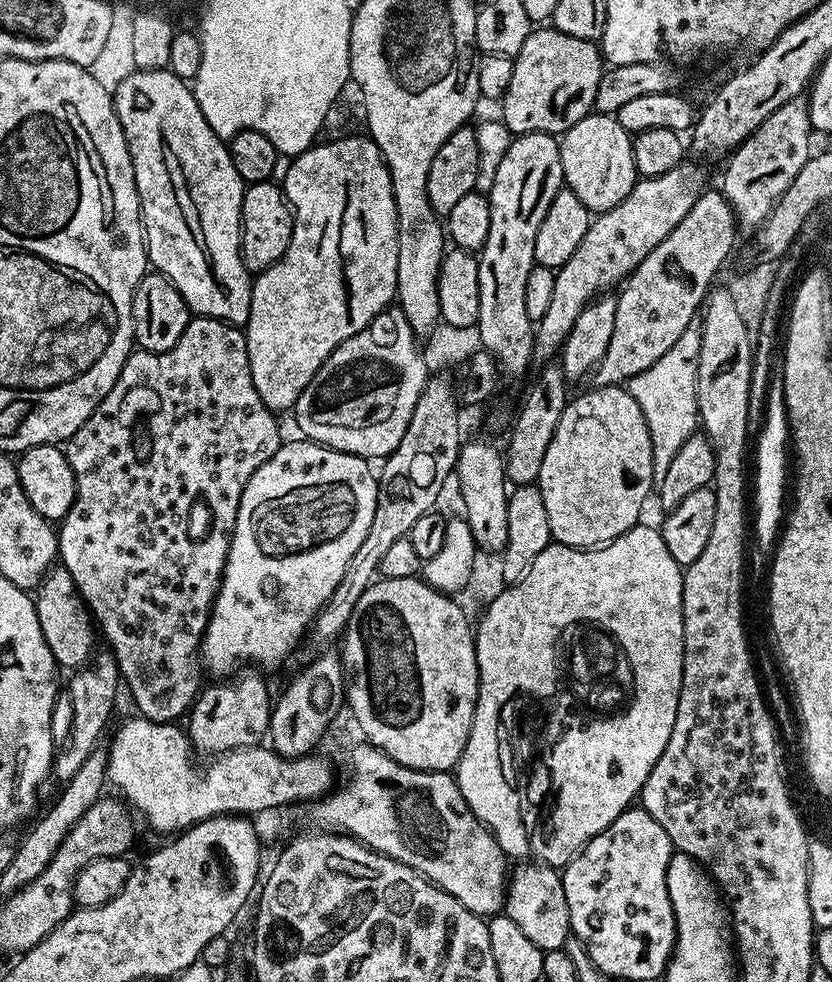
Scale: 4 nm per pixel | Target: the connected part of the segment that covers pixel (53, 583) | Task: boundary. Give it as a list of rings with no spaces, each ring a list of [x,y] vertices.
[[[62,566],[53,567],[35,589],[34,599],[38,622],[42,626],[42,638],[46,638],[46,646],[50,646],[50,654],[54,654],[57,665],[61,669],[68,668],[67,670],[79,670],[85,667],[94,652],[94,647],[92,648],[92,628],[94,632],[94,621],[92,613],[88,611],[87,604],[80,597],[80,591],[76,589],[74,578],[70,578],[70,574]]]

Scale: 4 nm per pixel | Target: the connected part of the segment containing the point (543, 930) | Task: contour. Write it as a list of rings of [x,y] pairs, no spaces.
[[[551,863],[519,865],[516,873],[511,873],[506,884],[506,915],[518,926],[534,946],[538,946],[543,952],[549,952],[555,948],[563,948],[572,932],[570,922],[570,906],[566,906],[566,894],[564,893],[564,881],[561,873]]]

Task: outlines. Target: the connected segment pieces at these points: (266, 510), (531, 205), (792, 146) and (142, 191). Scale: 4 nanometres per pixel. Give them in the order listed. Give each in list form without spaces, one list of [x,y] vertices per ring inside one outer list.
[[[307,438],[295,439],[281,443],[274,458],[262,462],[242,490],[224,576],[198,653],[203,671],[216,676],[212,678],[231,678],[249,666],[278,667],[311,629],[316,615],[342,582],[354,550],[362,546],[370,522],[374,522],[380,485],[377,473],[368,465],[371,463],[365,457],[326,448]]]
[[[525,132],[517,135],[513,139],[506,154],[499,163],[497,173],[494,174],[493,188],[487,192],[488,205],[490,206],[490,234],[486,234],[484,247],[478,253],[480,265],[478,266],[478,318],[476,328],[480,331],[480,347],[487,351],[496,359],[499,371],[506,377],[520,376],[532,364],[532,342],[534,339],[534,321],[530,314],[526,314],[526,278],[530,278],[530,270],[537,267],[534,258],[534,238],[538,238],[538,226],[542,226],[542,218],[546,218],[546,210],[550,210],[550,202],[554,202],[554,194],[558,194],[560,189],[565,187],[564,171],[562,170],[562,154],[560,153],[560,141],[550,132]]]
[[[798,95],[790,102],[778,106],[778,110],[774,110],[774,114],[770,114],[770,118],[766,118],[766,122],[762,122],[762,126],[758,126],[758,130],[747,136],[739,148],[727,157],[728,165],[724,168],[722,195],[730,202],[732,215],[741,229],[756,230],[768,219],[772,208],[779,203],[810,157],[808,147],[812,144],[812,136],[814,137],[814,129],[808,117],[807,99],[803,95]]]
[[[159,68],[153,72],[132,71],[130,75],[117,86],[114,93],[114,103],[118,122],[124,131],[124,137],[130,150],[130,158],[134,166],[134,182],[138,190],[140,199],[140,219],[144,221],[144,243],[148,250],[149,265],[159,275],[166,276],[168,281],[177,288],[182,294],[182,298],[188,304],[189,313],[196,316],[209,316],[215,320],[223,320],[225,324],[233,326],[247,325],[248,315],[250,314],[250,298],[252,297],[252,280],[248,267],[244,264],[244,259],[240,257],[240,211],[244,201],[244,189],[246,182],[234,170],[234,162],[228,153],[228,145],[221,140],[214,130],[210,130],[210,122],[202,114],[202,110],[196,101],[196,93],[185,81],[179,80],[173,72]]]

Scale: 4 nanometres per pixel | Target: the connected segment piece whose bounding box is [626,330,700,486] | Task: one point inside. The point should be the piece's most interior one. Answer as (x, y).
(666, 393)

